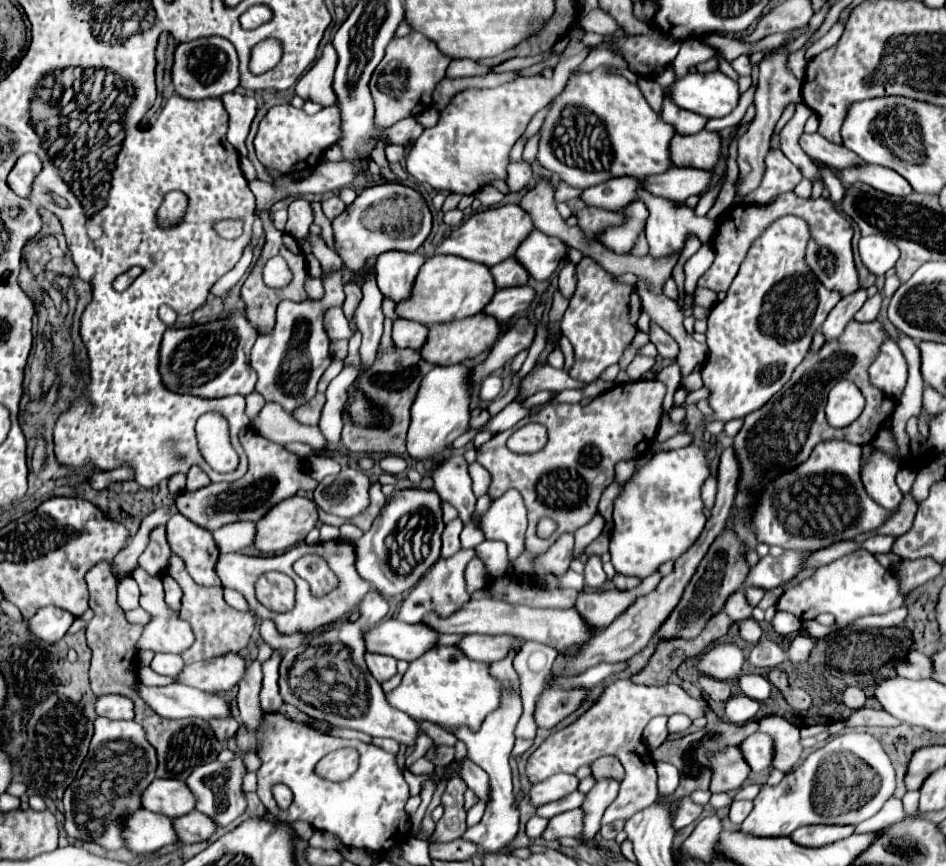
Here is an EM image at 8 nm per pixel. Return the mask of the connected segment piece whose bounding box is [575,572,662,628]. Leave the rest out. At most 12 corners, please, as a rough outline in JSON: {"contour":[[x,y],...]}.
{"contour":[[660,572],[636,590],[578,592],[575,607],[606,628],[638,596],[658,586]]}

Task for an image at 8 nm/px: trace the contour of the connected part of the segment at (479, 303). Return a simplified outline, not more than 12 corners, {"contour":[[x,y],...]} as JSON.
{"contour":[[436,254],[400,318],[432,326],[484,312],[498,286],[486,264]]}

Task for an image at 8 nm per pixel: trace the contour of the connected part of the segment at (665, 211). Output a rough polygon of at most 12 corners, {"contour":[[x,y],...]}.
{"contour":[[640,186],[650,212],[646,240],[652,256],[682,250],[688,232],[710,236],[714,222],[688,204]]}

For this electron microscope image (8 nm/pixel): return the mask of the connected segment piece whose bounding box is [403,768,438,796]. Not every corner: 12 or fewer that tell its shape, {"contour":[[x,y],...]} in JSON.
{"contour":[[404,768],[403,776],[411,796],[420,794],[421,784],[436,774],[415,775]]}

